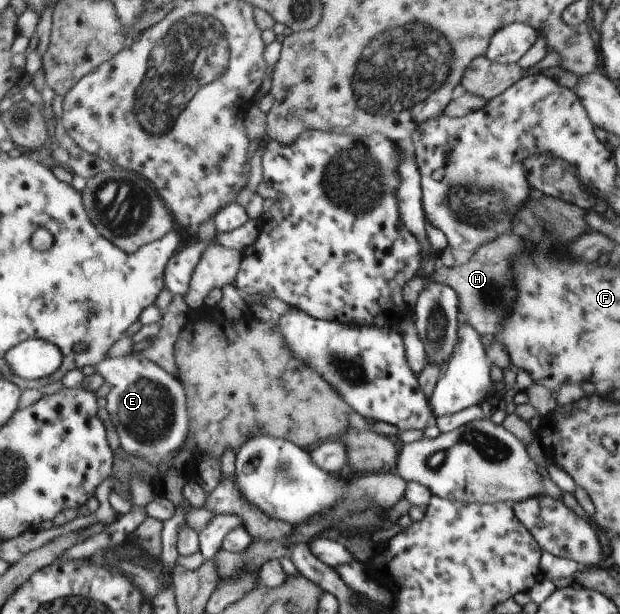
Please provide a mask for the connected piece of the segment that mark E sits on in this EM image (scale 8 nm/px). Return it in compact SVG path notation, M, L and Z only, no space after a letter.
M107 357L94 366L95 372L99 372L101 380L112 384L109 394L103 399L102 406L107 408L107 414L113 419L117 427L123 450L143 457L152 463L162 463L175 451L179 451L185 445L190 429L190 418L187 416L187 396L185 388L177 380L174 374L169 374L156 362L149 358L135 357Z

